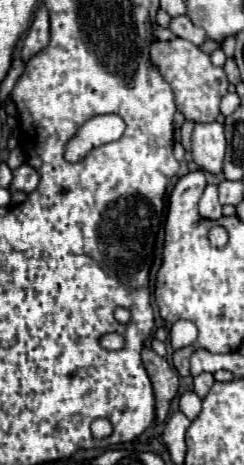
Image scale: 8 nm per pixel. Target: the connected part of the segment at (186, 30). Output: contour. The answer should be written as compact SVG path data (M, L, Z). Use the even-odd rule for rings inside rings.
M187 16L173 18L173 20L171 20L169 30L171 30L175 36L185 38L185 40L189 40L189 42L197 44L197 46L201 46L201 44L207 40L207 34L203 32L203 28L199 28L199 26L195 26L195 24L191 24L191 20L189 20Z

